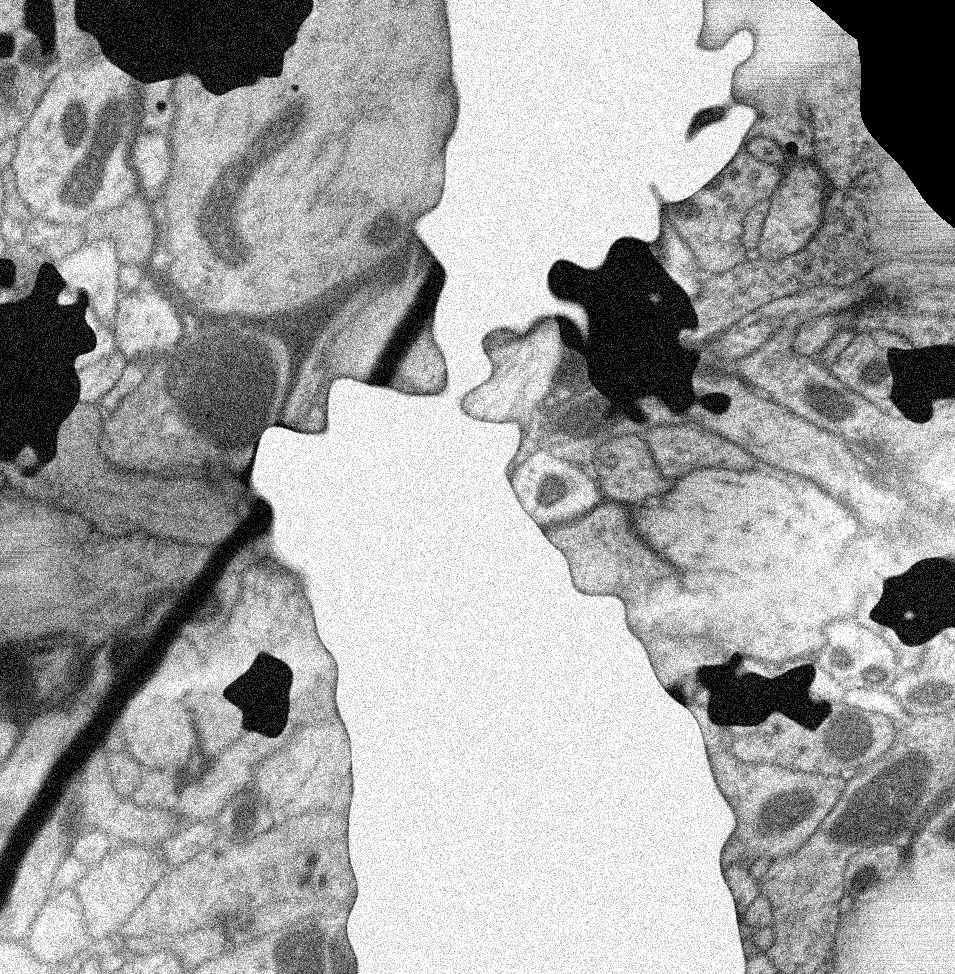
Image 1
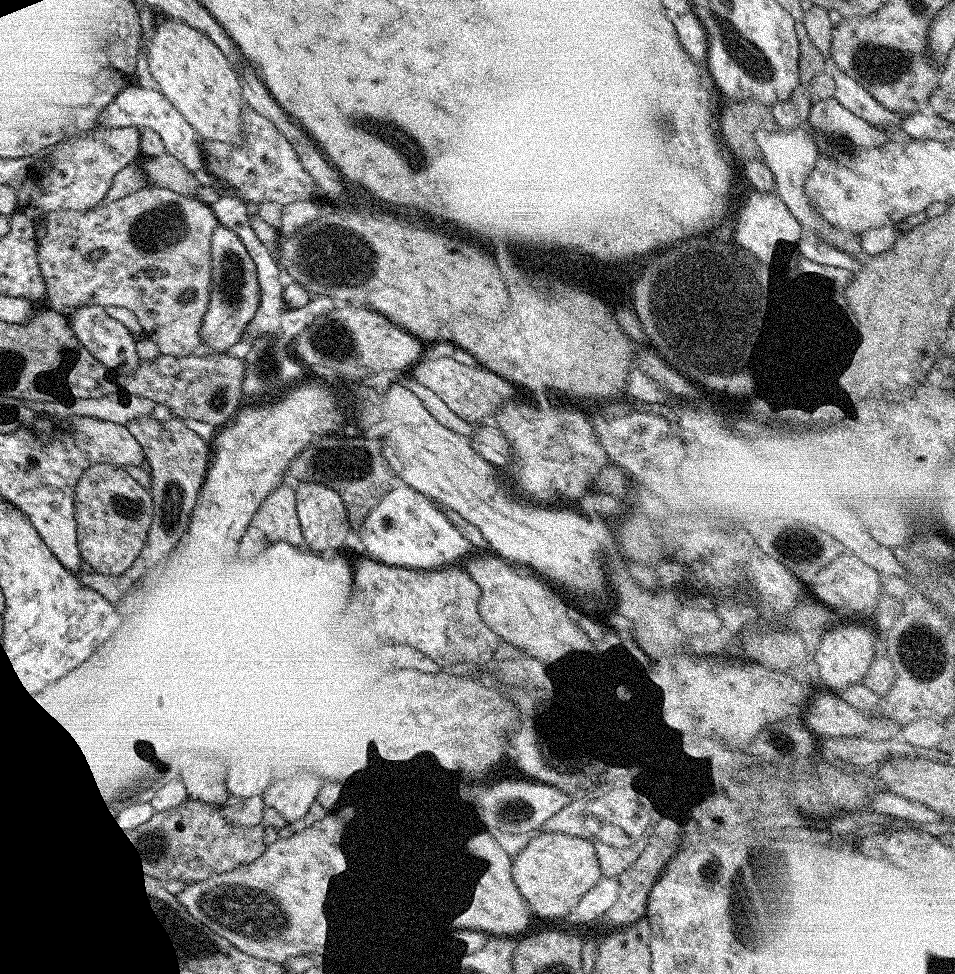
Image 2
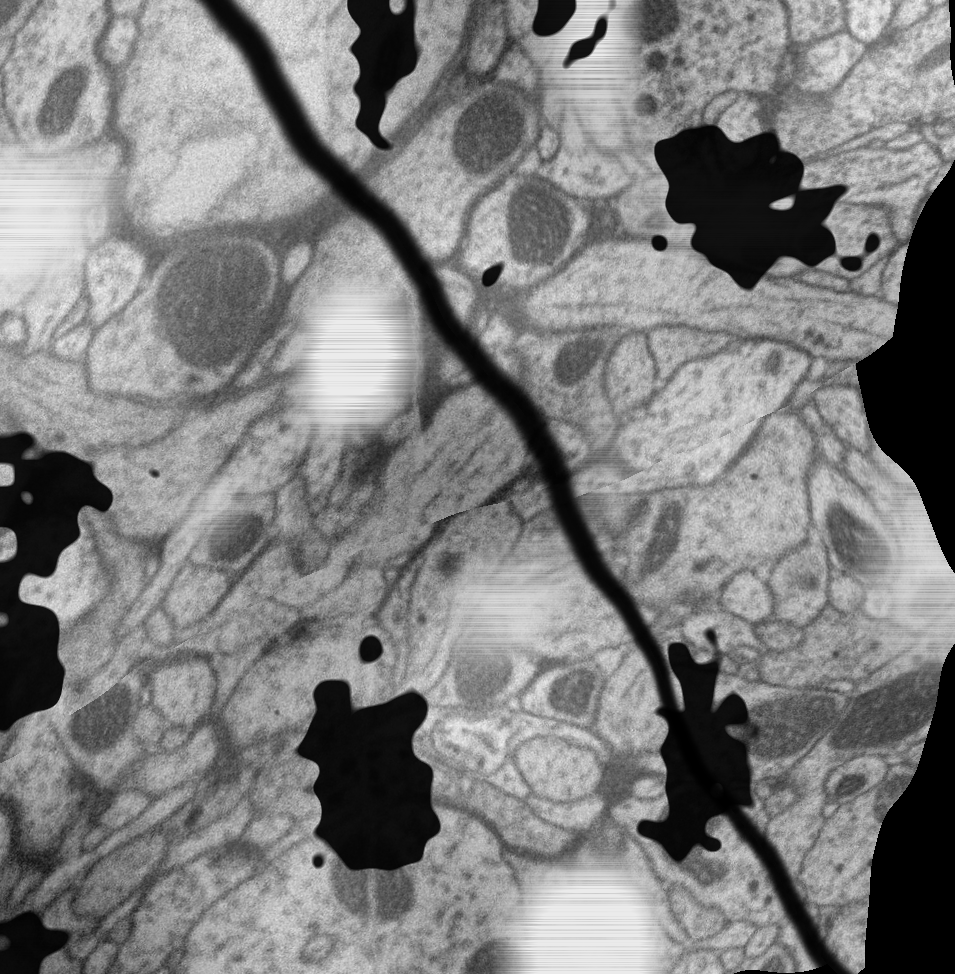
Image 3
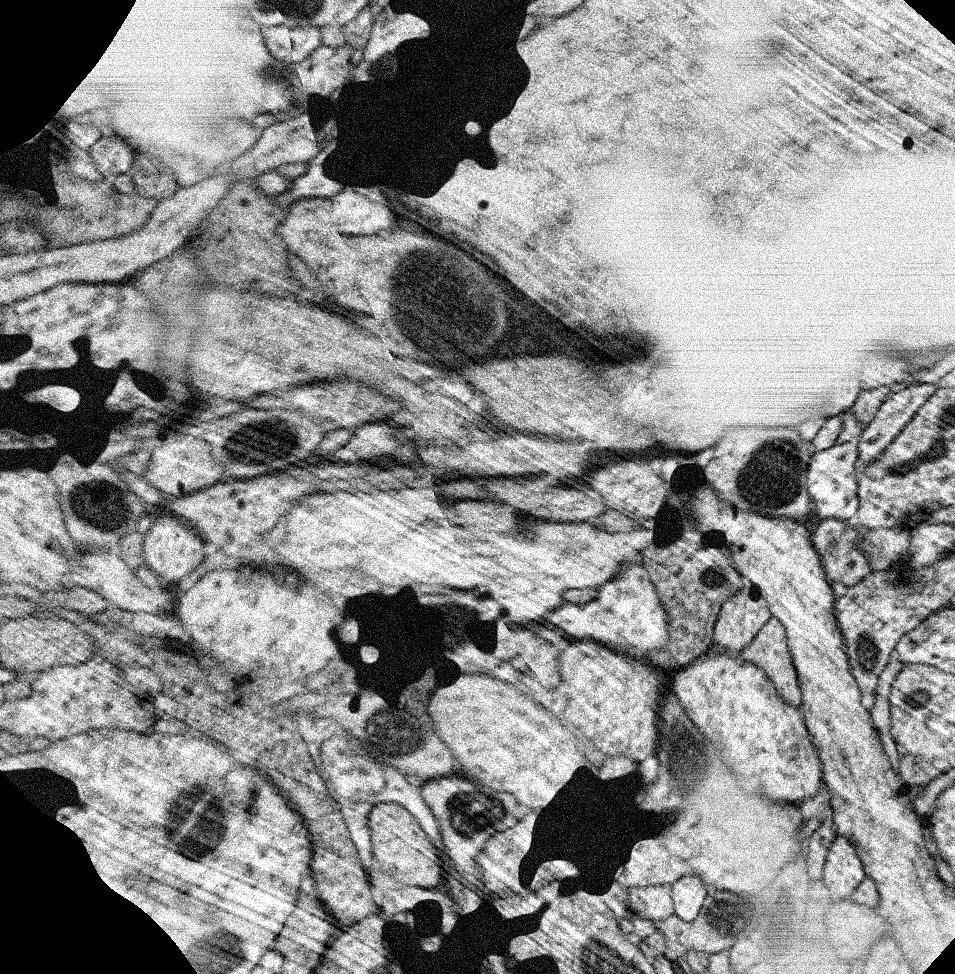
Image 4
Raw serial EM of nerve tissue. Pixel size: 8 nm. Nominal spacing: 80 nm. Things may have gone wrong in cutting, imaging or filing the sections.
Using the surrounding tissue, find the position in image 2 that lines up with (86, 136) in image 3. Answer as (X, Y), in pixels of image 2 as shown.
(749, 107)

